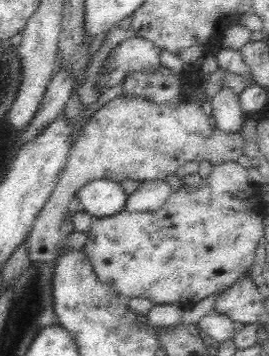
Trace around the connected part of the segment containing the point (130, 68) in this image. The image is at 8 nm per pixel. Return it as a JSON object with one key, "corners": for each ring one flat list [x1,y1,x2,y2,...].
{"corners":[[142,37,129,38,112,49,107,76,99,78,99,87,110,89,129,74,147,74,157,72,161,67,161,50]]}

